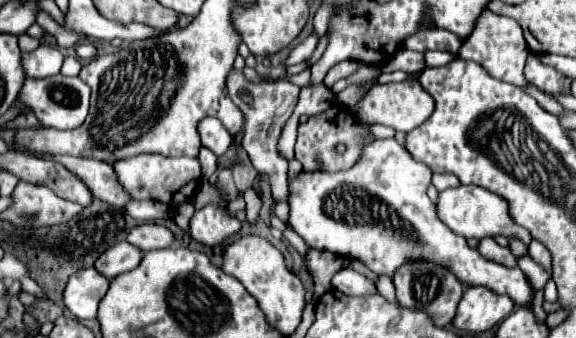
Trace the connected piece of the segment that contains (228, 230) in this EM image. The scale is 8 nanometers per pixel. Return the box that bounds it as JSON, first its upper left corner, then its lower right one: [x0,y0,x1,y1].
[190,204,240,246]

